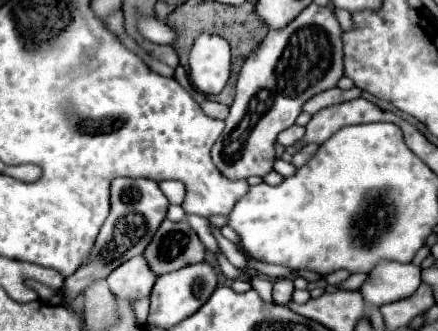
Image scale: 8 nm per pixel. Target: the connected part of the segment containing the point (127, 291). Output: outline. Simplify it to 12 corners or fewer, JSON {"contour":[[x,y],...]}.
{"contour":[[143,255],[107,277],[113,295],[135,303],[157,277]]}

